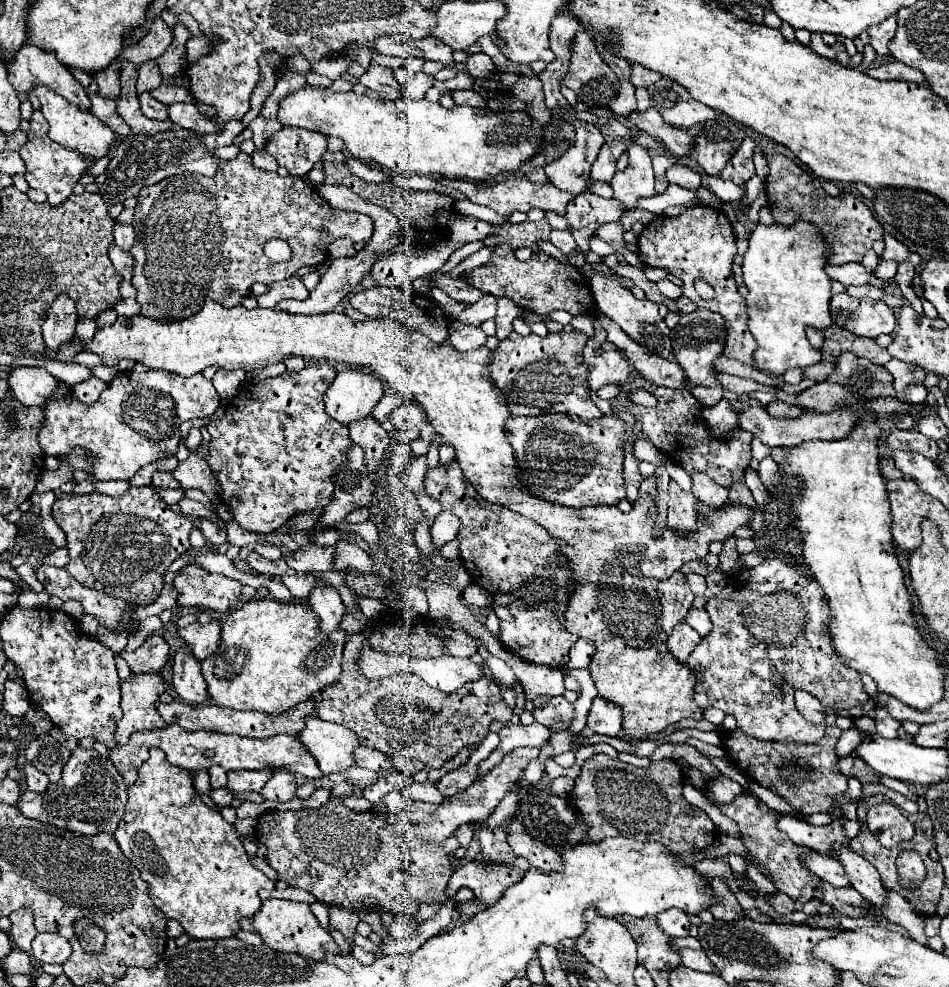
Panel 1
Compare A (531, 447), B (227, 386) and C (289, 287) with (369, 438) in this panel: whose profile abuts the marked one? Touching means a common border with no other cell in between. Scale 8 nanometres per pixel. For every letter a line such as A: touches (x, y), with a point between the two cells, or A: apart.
A: apart
B: apart
C: apart

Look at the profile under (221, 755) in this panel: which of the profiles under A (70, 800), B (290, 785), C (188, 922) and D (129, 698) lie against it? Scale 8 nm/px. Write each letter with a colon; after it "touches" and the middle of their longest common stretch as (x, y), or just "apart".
A: touches (114, 766)
B: touches (287, 770)
C: touches (166, 759)
D: touches (142, 730)

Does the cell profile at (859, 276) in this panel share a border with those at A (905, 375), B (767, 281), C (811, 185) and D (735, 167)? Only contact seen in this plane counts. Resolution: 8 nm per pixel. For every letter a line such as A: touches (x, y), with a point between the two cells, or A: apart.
A: apart
B: touches (828, 274)
C: touches (844, 263)
D: apart

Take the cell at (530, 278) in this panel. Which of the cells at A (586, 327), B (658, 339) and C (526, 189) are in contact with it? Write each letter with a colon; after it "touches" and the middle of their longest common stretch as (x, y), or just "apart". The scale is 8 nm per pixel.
A: touches (583, 313)
B: touches (591, 292)
C: apart

